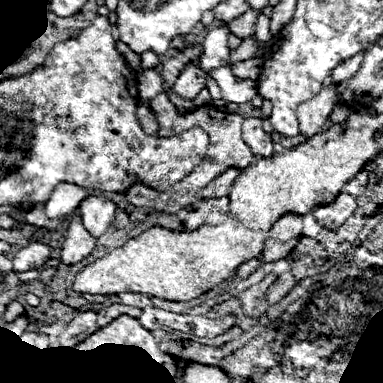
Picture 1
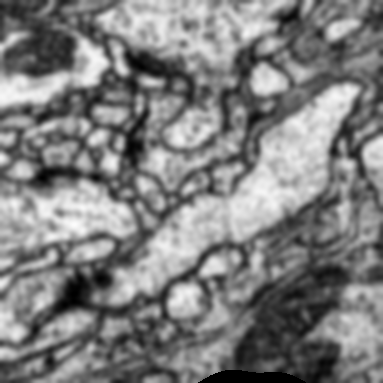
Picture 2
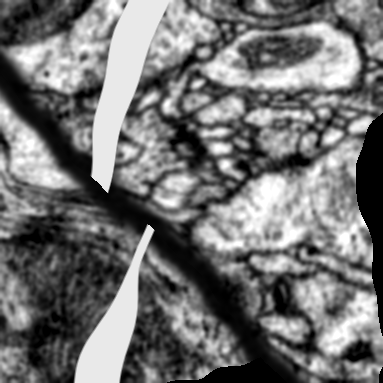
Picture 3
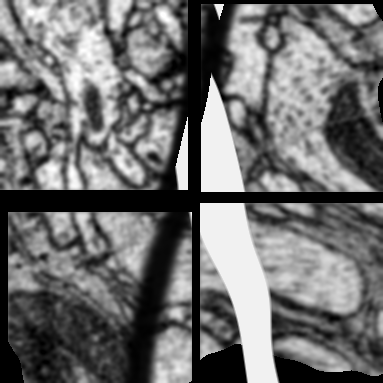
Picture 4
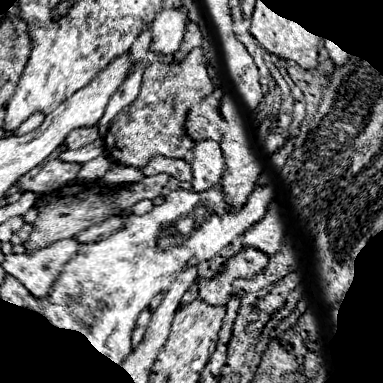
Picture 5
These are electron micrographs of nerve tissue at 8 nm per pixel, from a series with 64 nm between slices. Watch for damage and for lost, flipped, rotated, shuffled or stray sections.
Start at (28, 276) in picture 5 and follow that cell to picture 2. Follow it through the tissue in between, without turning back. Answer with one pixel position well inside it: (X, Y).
(2, 159)

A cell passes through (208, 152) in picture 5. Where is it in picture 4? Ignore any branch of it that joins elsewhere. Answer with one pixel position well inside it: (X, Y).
(122, 158)

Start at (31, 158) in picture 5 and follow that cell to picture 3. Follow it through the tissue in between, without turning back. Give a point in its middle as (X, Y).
(299, 59)

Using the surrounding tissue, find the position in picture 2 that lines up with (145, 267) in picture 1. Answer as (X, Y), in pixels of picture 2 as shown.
(303, 148)

